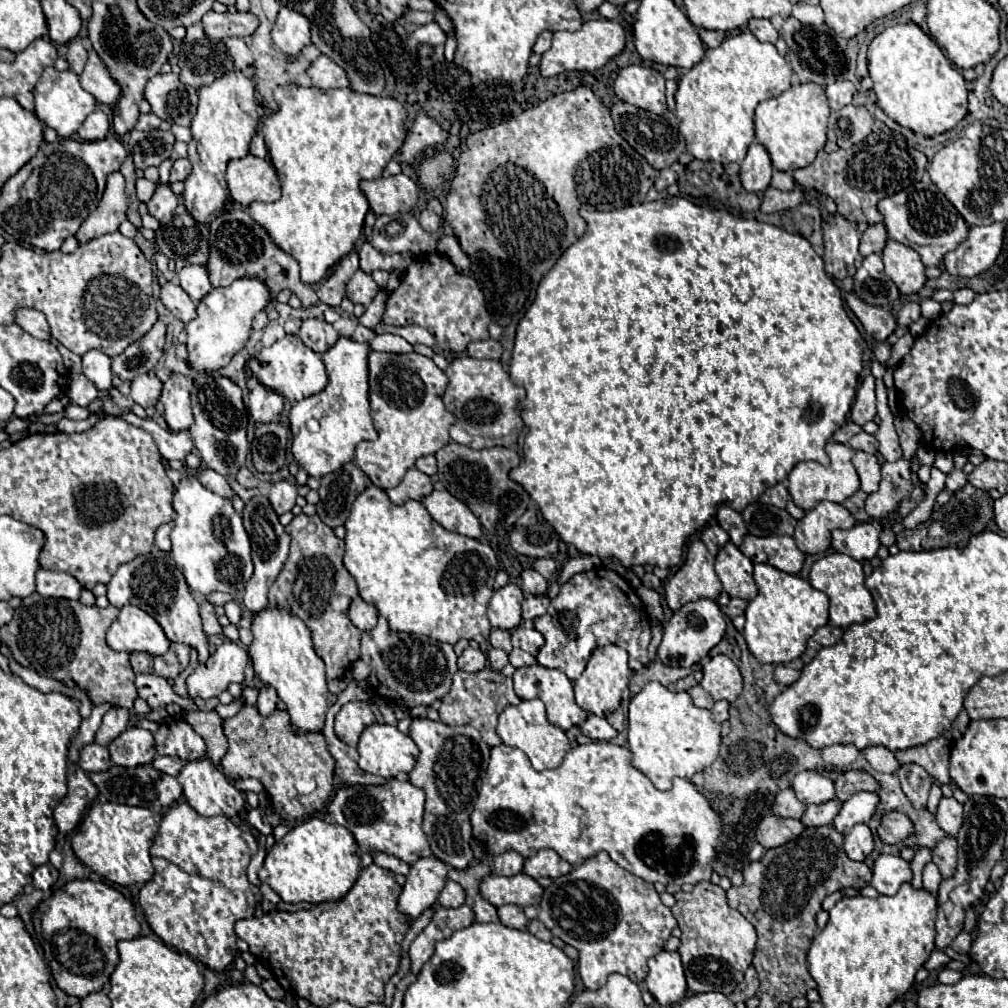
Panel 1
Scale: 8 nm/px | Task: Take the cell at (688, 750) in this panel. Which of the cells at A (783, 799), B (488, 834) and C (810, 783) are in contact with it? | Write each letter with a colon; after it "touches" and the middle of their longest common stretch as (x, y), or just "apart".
A: apart
B: touches (648, 777)
C: apart

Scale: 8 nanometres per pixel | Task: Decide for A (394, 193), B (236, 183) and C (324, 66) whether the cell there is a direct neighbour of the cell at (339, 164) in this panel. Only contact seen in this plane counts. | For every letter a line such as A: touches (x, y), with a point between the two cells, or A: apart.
A: touches (362, 191)
B: touches (280, 186)
C: touches (330, 88)

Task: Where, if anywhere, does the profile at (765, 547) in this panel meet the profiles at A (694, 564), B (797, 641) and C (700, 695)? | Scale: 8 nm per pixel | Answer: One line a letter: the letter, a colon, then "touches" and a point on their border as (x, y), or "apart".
A: apart
B: touches (776, 568)
C: apart

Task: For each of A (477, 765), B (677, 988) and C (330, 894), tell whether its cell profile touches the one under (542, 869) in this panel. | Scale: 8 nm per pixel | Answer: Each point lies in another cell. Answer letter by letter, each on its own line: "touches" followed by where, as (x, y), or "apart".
A: apart
B: apart
C: apart

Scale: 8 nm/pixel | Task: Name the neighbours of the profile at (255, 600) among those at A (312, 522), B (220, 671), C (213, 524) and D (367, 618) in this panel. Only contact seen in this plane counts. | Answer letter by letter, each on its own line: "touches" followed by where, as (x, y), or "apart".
A: touches (282, 566)
B: apart
C: touches (250, 553)
D: apart

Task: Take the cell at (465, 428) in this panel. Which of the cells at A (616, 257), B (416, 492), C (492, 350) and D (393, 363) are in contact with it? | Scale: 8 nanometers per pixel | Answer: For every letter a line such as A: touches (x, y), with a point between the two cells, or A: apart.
A: touches (521, 401)
B: apart
C: touches (481, 358)
D: touches (447, 408)

